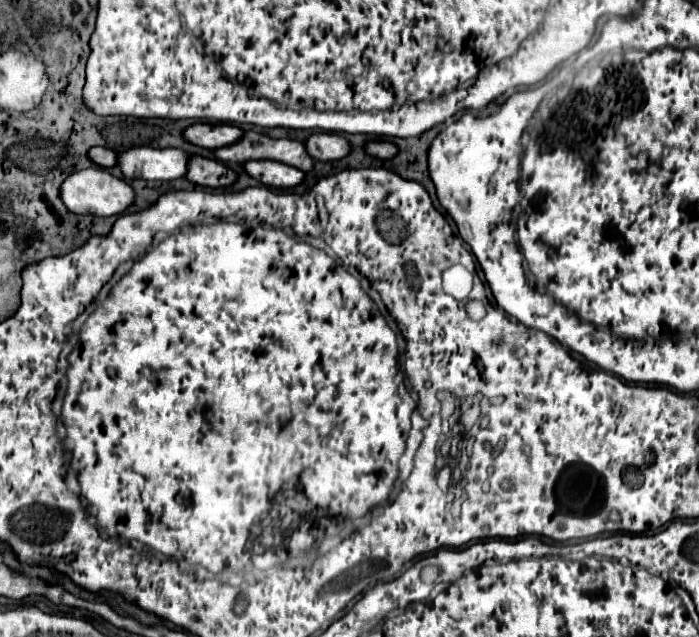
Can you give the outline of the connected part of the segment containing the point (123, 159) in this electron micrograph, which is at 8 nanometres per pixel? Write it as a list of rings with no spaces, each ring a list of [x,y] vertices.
[[[132,148],[118,154],[118,166],[126,178],[178,180],[188,172],[190,154],[178,148]]]

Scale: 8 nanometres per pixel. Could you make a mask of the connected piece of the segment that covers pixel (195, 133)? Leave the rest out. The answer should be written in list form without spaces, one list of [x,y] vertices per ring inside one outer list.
[[[194,124],[186,130],[188,142],[208,150],[236,144],[242,136],[244,136],[244,130],[234,124]]]

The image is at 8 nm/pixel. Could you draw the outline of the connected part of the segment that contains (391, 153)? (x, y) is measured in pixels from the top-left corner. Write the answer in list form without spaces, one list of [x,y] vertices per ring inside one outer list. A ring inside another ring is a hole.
[[[386,140],[370,142],[370,144],[366,146],[366,150],[368,150],[368,154],[378,156],[378,158],[382,158],[382,160],[386,160],[386,158],[394,158],[394,156],[398,154],[398,146],[392,144],[392,142],[386,142]]]

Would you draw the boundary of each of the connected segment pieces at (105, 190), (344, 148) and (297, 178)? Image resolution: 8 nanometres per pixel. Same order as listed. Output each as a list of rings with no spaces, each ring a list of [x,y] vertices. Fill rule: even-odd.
[[[88,168],[70,174],[60,192],[62,202],[66,208],[74,214],[92,214],[92,216],[120,216],[124,214],[136,200],[136,194],[130,184],[126,184],[122,178],[112,176],[104,168]]]
[[[328,132],[312,134],[306,142],[306,148],[310,150],[310,156],[314,160],[342,160],[352,150],[350,142],[344,136]]]
[[[272,160],[246,162],[244,168],[252,178],[256,178],[264,186],[272,186],[272,188],[294,188],[294,186],[302,184],[306,178],[306,174],[302,170],[288,166],[288,164],[272,162]]]

